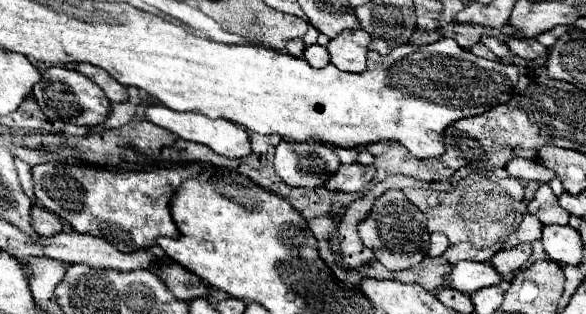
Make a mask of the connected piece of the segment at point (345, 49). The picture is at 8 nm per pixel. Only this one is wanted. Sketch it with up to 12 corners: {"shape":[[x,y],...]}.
{"shape":[[344,30],[328,42],[330,62],[364,72],[370,34]]}

